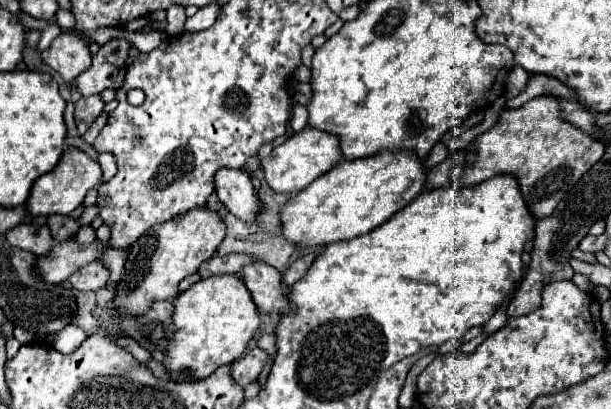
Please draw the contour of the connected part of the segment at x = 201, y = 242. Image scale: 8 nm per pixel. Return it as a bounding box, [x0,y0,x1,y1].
[115,206,227,316]

